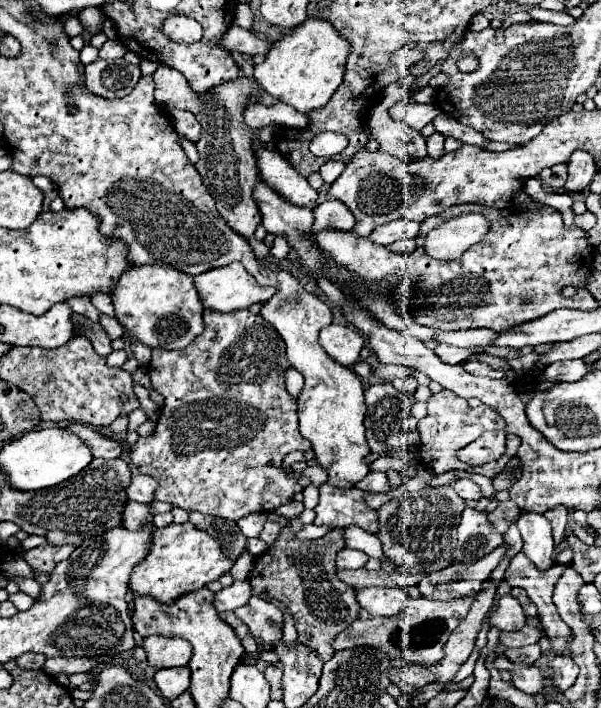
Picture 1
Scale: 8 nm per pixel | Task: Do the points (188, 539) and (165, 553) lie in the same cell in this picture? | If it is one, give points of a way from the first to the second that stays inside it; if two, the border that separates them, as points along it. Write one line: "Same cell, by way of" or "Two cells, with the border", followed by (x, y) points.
Same cell, by way of (179, 551)

